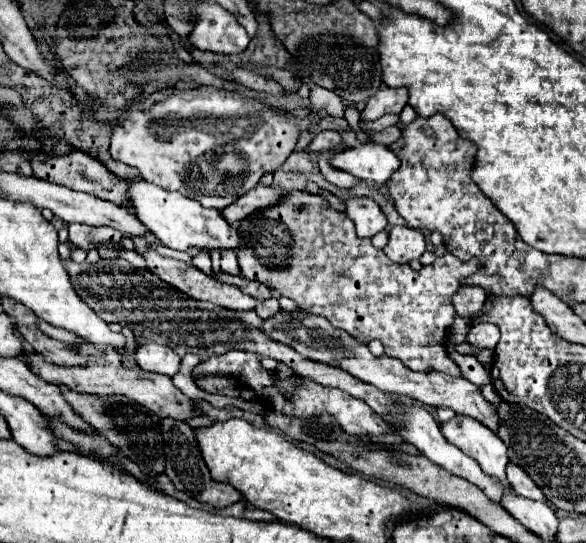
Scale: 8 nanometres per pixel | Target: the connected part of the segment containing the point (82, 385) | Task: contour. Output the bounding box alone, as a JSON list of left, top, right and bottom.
[19,344,197,420]

